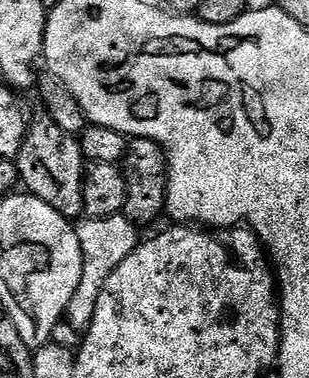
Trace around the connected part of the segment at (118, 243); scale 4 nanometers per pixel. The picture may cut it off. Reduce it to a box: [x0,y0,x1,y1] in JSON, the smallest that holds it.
[66,213,140,334]

